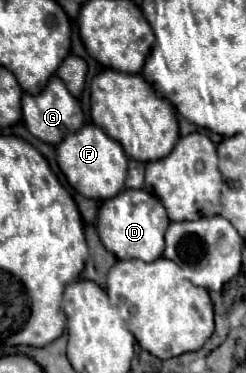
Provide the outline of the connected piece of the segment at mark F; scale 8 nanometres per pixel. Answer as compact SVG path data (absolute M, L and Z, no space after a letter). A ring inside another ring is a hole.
M86 124L84 128L70 132L56 148L56 160L70 186L92 200L108 200L124 190L124 180L128 172L128 158L120 144L112 140L104 130L94 124Z

